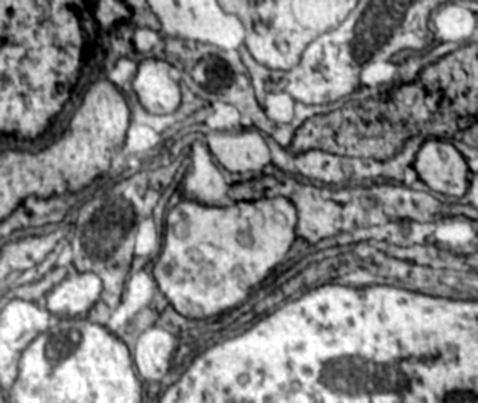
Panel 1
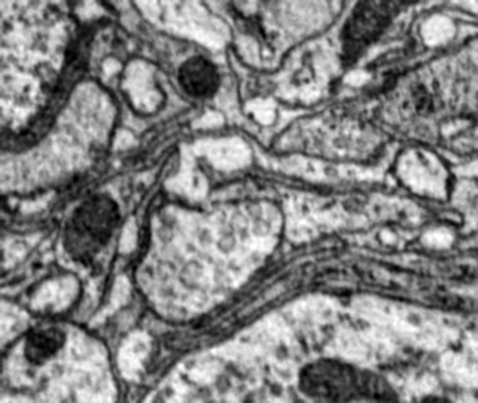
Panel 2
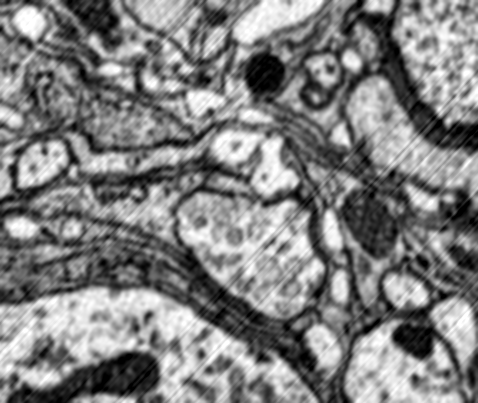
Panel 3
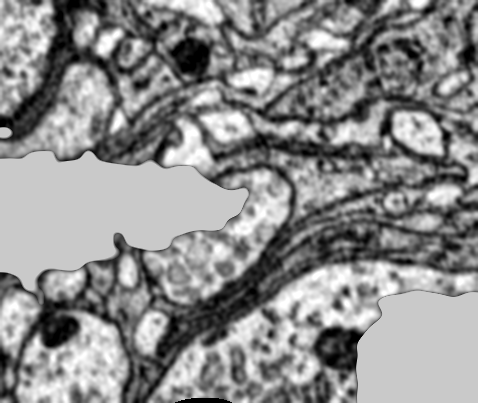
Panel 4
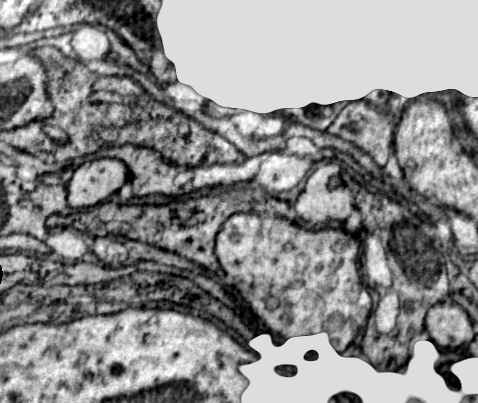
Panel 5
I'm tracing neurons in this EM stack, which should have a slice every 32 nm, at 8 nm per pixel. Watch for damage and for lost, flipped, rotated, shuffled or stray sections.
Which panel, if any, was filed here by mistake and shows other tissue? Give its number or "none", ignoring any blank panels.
none

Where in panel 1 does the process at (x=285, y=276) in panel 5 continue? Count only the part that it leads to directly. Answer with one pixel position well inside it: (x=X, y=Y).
(x=212, y=257)

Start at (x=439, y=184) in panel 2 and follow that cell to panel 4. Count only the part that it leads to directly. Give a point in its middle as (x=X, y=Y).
(x=416, y=130)

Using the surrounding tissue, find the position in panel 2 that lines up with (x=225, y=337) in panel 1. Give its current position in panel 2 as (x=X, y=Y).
(x=206, y=341)

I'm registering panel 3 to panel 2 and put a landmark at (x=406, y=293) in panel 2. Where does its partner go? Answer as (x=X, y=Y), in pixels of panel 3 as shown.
(x=53, y=286)

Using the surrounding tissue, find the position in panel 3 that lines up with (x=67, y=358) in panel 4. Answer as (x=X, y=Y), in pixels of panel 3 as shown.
(x=407, y=366)

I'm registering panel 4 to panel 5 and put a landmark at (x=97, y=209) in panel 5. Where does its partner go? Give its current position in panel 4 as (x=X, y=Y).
(x=413, y=157)

